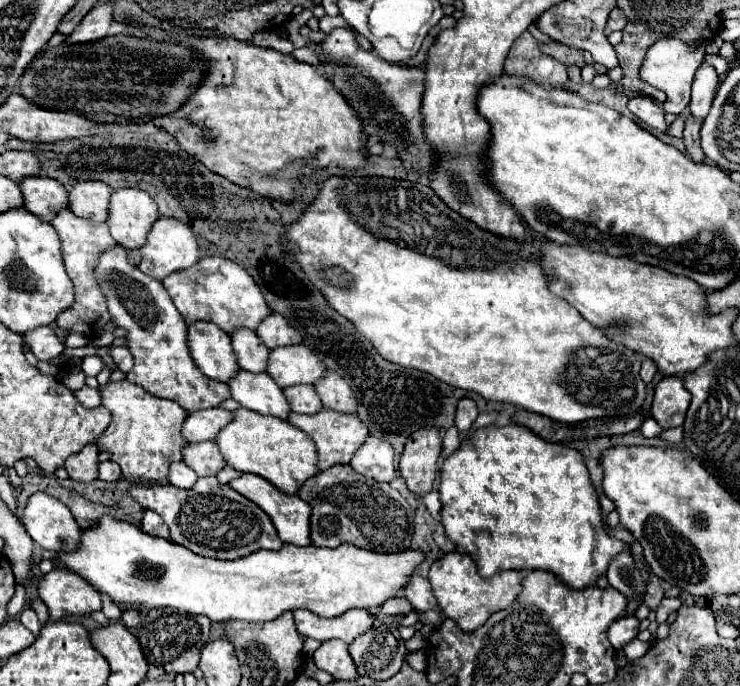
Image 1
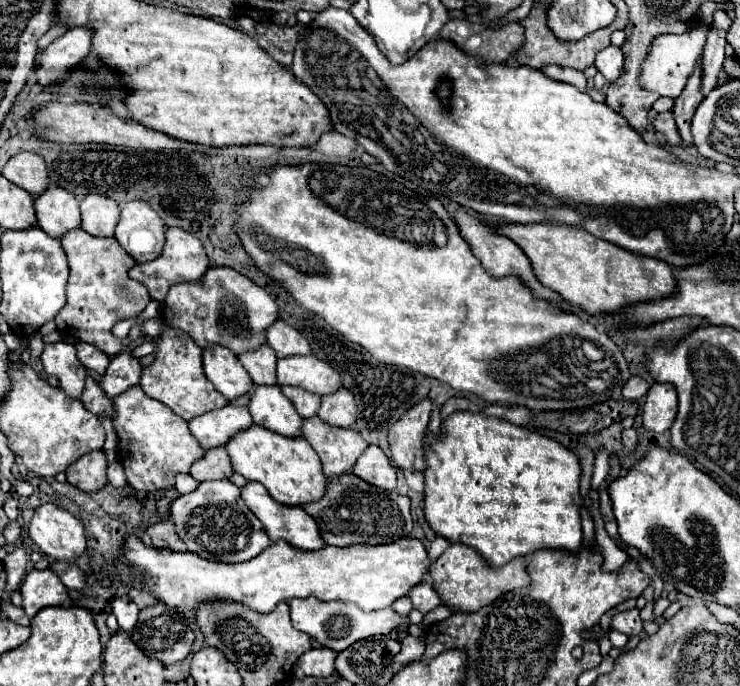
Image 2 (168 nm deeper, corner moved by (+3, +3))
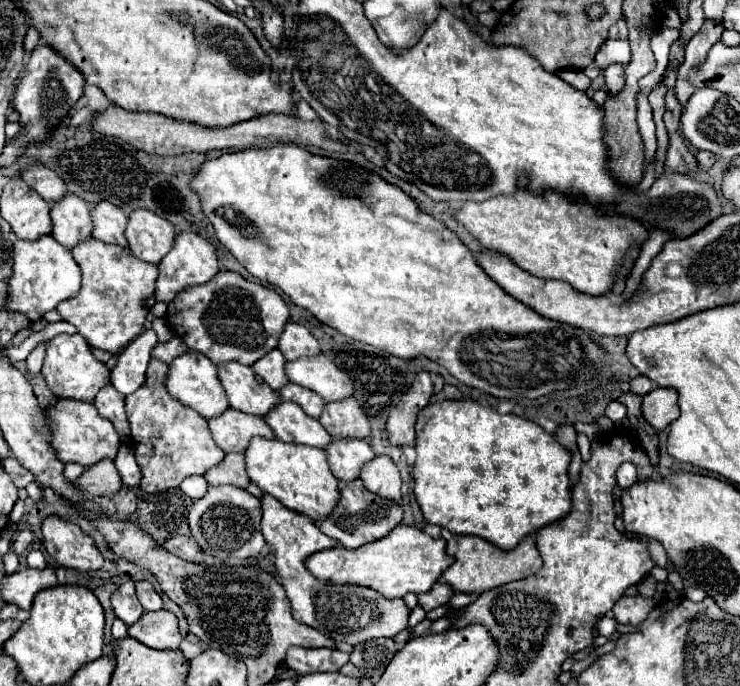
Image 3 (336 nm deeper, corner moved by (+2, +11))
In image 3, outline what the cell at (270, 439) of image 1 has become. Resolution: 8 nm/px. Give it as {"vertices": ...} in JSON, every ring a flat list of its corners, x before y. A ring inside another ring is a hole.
{"vertices":[[256,436,244,456,248,476,262,492,274,496,286,508,308,516,314,524,330,518,334,504,338,504,340,482,330,472,324,450,300,444,286,444,280,440,264,440]]}

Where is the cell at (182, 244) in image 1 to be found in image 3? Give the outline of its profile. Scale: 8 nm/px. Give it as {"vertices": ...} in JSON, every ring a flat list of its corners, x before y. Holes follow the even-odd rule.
{"vertices":[[182,232,176,236,176,242,174,242,174,248,160,260,158,264,158,280,156,280,156,294,154,298,158,302,170,302,174,300,174,296,182,290,186,290,188,286,198,286,198,284,206,284,212,280,212,276,216,276,222,268,220,268,220,262,218,262,218,256,216,256,216,250,214,246,204,240,202,236,194,234,194,232]]}

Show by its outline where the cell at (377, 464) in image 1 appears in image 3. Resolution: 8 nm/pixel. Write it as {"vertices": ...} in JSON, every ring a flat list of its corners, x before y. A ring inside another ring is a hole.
{"vertices":[[376,456,362,468,364,488,392,502,400,502,400,472,388,456]]}

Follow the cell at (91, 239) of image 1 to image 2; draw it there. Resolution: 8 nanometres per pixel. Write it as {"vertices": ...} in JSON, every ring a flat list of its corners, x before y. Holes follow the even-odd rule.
{"vertices":[[75,228,65,232,61,238,67,262,69,262,69,282,67,282,67,304,59,310,59,314,55,316,55,324,57,330,61,330,63,336,73,336,80,341,93,344,99,350,103,350,109,356,115,356,119,352,123,352,127,346,131,346,131,340,119,340,112,334,113,324,119,318,129,318,139,314,147,304,149,304,149,294,147,288,135,280,129,280,127,272,135,266,133,256,129,256,115,238,99,238,99,236,89,236,89,232,85,232,83,228]]}

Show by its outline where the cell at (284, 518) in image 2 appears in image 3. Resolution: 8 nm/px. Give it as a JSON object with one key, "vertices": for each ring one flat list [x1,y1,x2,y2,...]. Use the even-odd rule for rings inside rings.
{"vertices":[[264,494,262,498,262,522,260,530,268,542,268,548,274,556,274,568,284,586,288,600,292,604,292,616,332,638,334,642,346,642,350,646,362,644,372,638,394,638,408,626,410,608,402,598,384,598,380,592,374,592,366,586,350,586,350,584,330,584,316,580,306,568,304,560,320,550,340,546,336,540,328,538,320,532,320,528,306,516,300,516,294,510,282,506,276,498]]}

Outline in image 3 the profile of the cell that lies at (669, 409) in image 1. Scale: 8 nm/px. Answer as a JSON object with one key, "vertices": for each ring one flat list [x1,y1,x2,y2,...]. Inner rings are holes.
{"vertices":[[654,388,650,394,644,396,642,414,650,426,656,430,668,428,678,416,678,394,672,388]]}

